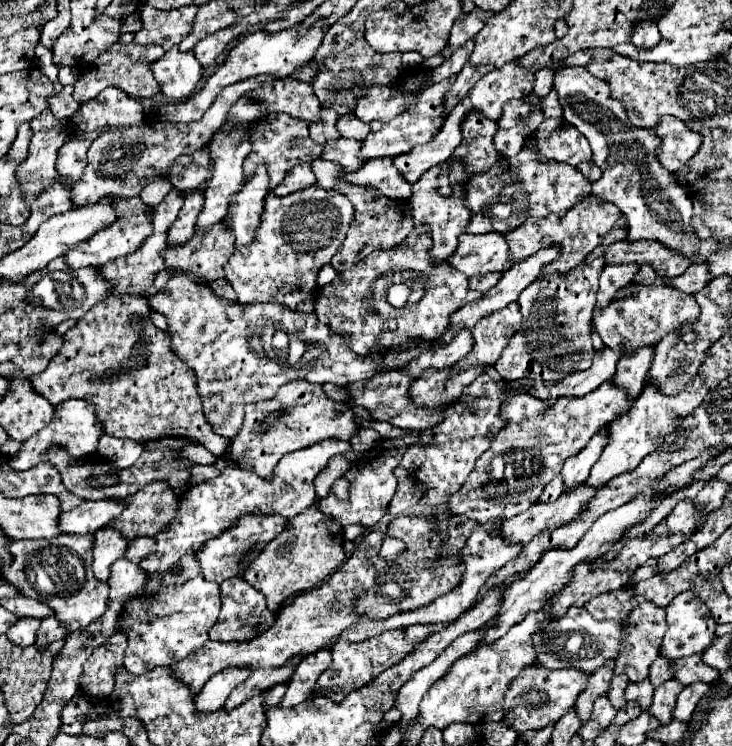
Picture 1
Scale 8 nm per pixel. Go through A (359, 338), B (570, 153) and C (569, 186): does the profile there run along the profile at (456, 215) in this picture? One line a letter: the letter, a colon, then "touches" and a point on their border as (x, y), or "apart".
A: touches (432, 245)
B: apart
C: touches (467, 208)

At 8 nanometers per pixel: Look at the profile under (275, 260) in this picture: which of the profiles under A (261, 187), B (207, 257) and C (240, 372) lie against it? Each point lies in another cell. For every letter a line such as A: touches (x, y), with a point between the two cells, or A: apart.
A: touches (258, 224)
B: touches (229, 258)
C: touches (265, 303)

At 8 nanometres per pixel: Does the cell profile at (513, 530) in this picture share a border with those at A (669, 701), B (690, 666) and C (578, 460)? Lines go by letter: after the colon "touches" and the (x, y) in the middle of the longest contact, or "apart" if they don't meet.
A: apart
B: apart
C: touches (574, 488)

